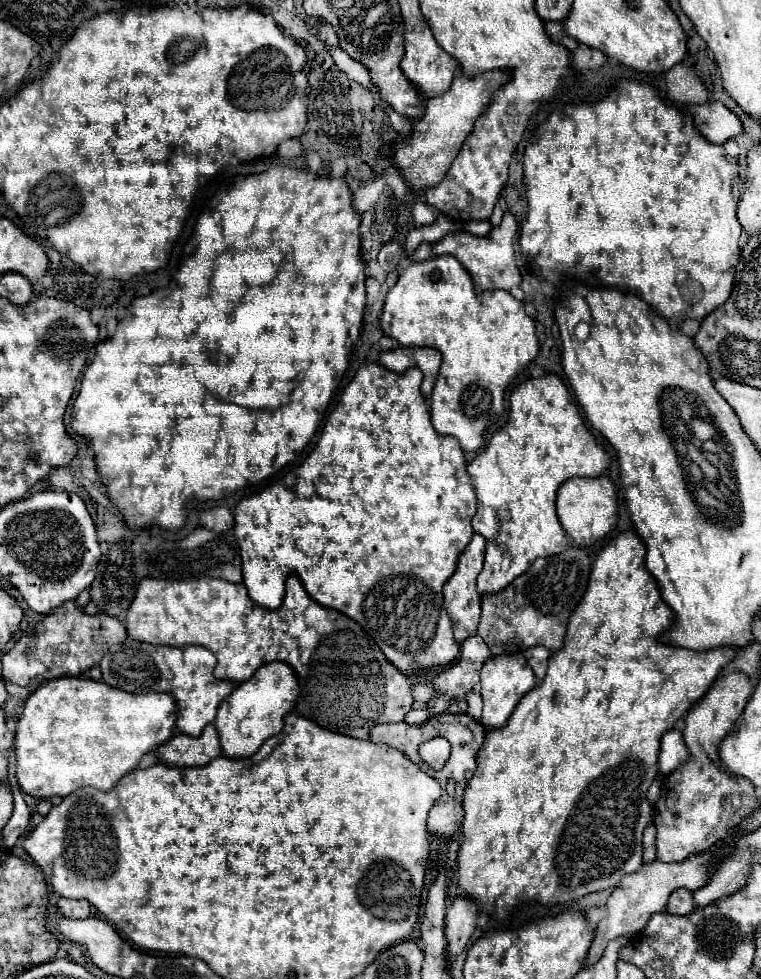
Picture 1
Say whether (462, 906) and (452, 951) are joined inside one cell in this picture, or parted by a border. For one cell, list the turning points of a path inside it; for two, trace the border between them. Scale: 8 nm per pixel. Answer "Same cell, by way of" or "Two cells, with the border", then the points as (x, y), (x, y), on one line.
Same cell, by way of (454, 944)

